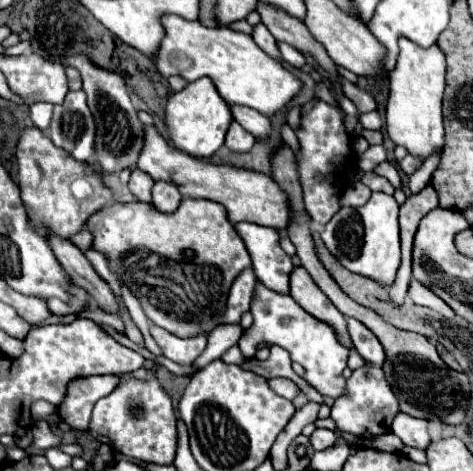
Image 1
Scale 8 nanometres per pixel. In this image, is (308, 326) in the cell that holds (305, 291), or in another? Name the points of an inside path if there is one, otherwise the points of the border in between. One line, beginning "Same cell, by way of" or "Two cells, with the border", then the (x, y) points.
Two cells, with the border (290, 295), (312, 317), (327, 323), (334, 329), (340, 345), (350, 350), (347, 360), (348, 369)

